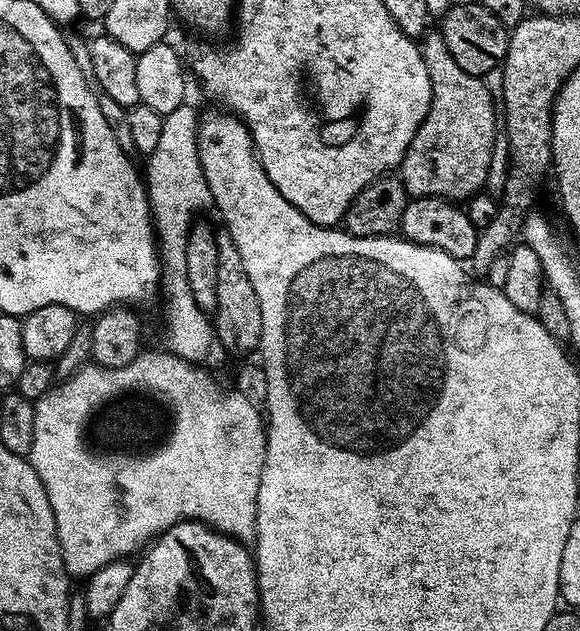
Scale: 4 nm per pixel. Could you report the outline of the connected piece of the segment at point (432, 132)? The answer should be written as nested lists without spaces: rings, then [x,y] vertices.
[[[427,31],[421,37],[420,47],[432,98],[428,114],[402,159],[400,179],[411,197],[441,196],[444,200],[466,202],[487,187],[490,151],[494,148],[496,100],[490,97],[483,77],[468,74],[452,59],[441,31]]]

